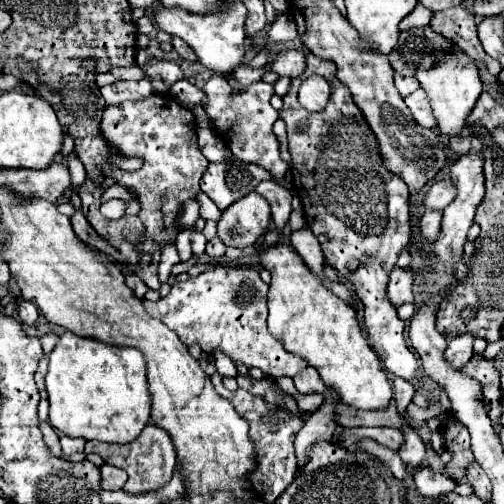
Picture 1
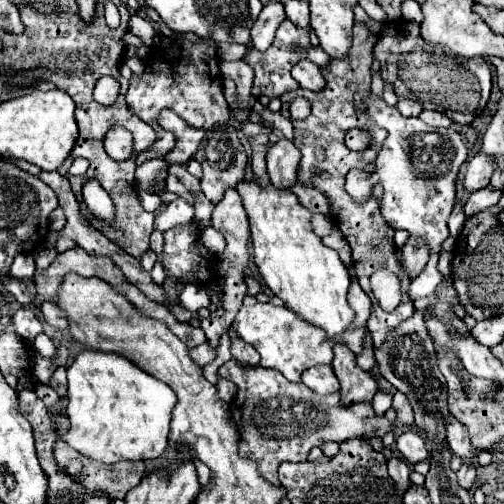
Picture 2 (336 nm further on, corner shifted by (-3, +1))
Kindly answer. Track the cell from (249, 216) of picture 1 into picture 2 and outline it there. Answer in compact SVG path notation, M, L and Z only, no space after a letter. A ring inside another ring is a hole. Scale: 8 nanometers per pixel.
M231 188L225 192L223 200L215 206L213 210L213 216L211 216L211 226L223 234L227 246L225 246L225 252L219 256L219 276L217 276L217 282L221 286L221 290L225 292L225 300L223 300L223 322L201 322L201 328L207 336L207 342L217 348L219 344L219 336L223 334L225 328L229 328L229 324L233 322L243 298L245 298L245 270L247 270L247 262L249 262L249 244L251 244L251 234L249 234L249 218L247 218L247 212L243 208L243 198L241 194Z

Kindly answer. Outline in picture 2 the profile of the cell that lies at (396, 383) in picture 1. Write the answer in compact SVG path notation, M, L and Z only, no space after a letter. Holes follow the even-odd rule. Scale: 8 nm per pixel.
M393 456L387 461L387 469L389 474L393 476L393 480L397 482L397 490L399 492L405 492L411 486L411 468L407 462L401 458L397 458L397 456Z

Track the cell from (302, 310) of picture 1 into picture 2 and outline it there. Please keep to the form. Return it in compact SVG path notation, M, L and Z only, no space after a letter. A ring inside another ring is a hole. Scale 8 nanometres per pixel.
M243 180L237 190L249 214L255 264L267 288L299 314L299 318L325 330L327 338L341 336L355 320L355 312L347 304L351 280L339 254L311 232L309 220L313 214L291 192L277 190L275 186L261 188L255 180Z

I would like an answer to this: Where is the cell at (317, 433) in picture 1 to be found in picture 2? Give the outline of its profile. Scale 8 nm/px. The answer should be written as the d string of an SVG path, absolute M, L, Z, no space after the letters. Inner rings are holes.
M335 344L333 354L333 370L341 382L341 404L351 406L357 402L371 402L379 390L375 378L355 364L355 354L345 344Z

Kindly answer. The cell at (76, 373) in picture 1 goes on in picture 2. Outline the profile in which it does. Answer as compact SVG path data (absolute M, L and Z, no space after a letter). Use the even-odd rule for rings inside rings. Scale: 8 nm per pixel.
M83 350L67 368L69 432L63 440L81 454L115 464L119 460L159 458L167 448L175 392L151 378L121 354Z

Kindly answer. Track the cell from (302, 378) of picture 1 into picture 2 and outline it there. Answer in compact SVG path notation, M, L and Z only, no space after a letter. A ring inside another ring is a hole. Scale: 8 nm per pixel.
M313 366L313 368L307 368L301 374L301 380L311 390L315 390L317 394L339 392L339 380L335 378L335 372L331 370L331 366Z

